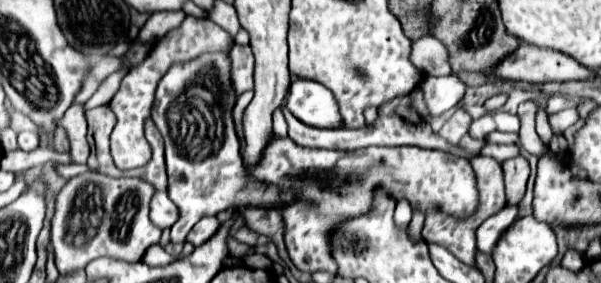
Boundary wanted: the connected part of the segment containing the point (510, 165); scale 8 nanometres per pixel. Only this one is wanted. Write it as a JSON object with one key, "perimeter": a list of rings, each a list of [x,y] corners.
{"perimeter":[[[514,157],[504,161],[502,169],[504,169],[504,183],[506,183],[506,201],[508,205],[518,205],[526,193],[530,165],[524,157]]]}

